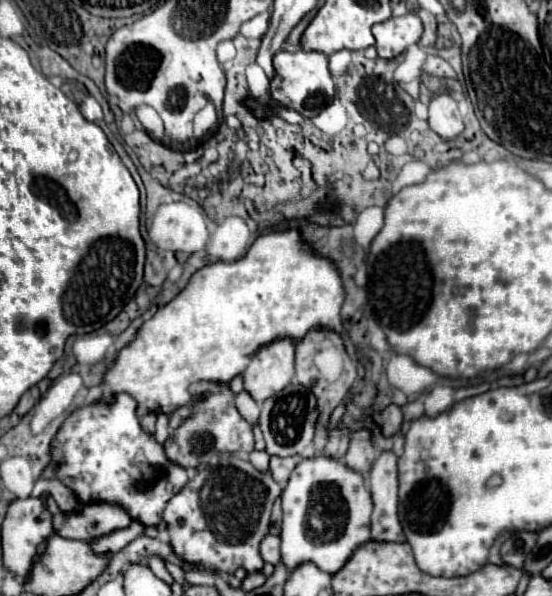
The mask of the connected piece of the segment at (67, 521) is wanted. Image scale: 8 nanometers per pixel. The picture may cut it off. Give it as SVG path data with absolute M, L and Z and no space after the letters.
M50 494L44 496L46 506L54 514L55 534L64 538L75 540L92 540L98 536L104 536L118 528L130 526L130 516L120 506L110 506L104 502L88 504L82 508L82 512L62 514L54 504L54 498Z

